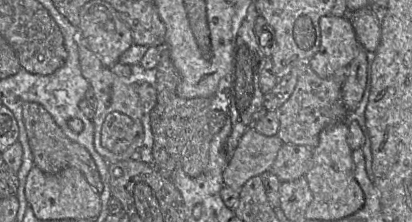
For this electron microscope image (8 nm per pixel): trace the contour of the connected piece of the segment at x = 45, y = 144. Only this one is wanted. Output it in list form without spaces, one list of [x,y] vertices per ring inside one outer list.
[[[34,102],[25,103],[23,121],[34,158],[34,166],[47,174],[56,174],[65,168],[76,168],[96,192],[102,193],[101,176],[89,151],[69,139],[43,106]]]

